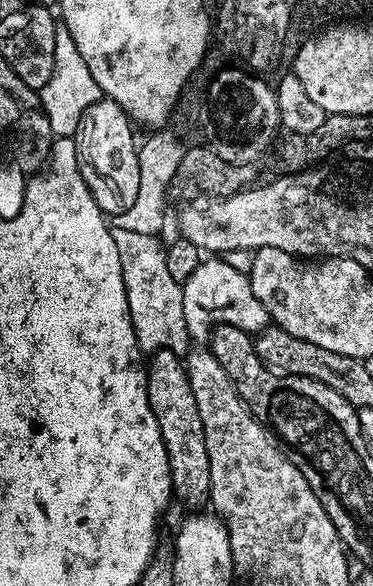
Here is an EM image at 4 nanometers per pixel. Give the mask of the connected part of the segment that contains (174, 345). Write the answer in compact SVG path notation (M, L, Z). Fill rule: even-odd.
M123 228L112 229L112 240L116 240L116 252L120 252L128 312L138 349L143 352L171 350L179 356L185 355L188 350L188 335L184 320L182 283L172 280L168 273L168 260L163 243L158 243L159 239L155 236L140 235Z

